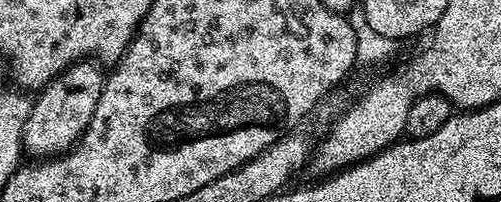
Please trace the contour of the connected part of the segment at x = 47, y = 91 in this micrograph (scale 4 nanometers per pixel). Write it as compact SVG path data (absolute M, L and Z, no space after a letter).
M84 60L65 68L53 81L34 95L29 120L25 120L23 148L28 155L58 156L71 149L93 120L93 108L101 100L105 70L98 61Z

